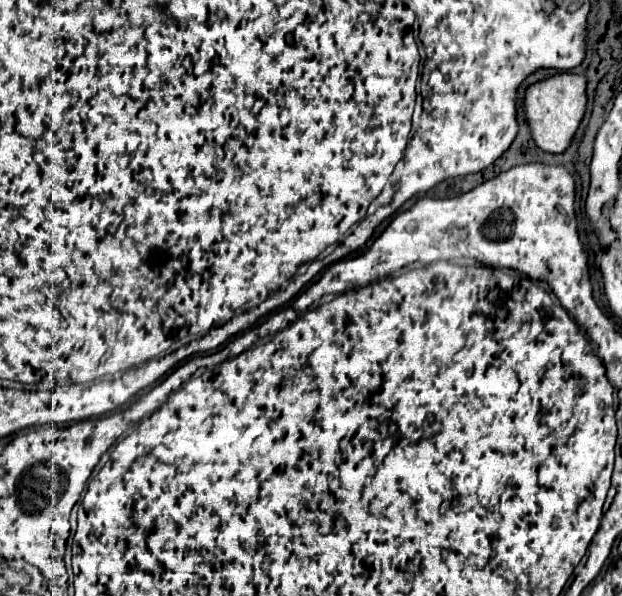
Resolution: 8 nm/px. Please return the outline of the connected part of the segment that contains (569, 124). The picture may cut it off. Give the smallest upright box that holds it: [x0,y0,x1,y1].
[524,74,586,154]

